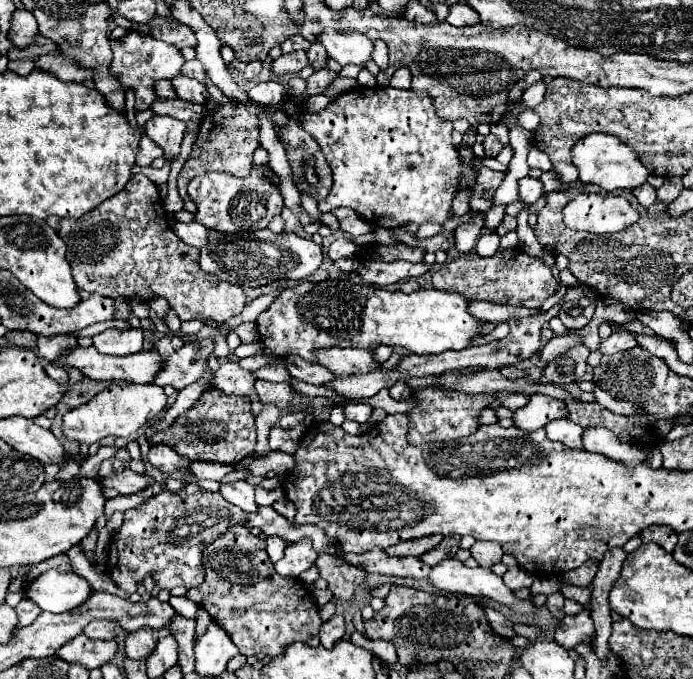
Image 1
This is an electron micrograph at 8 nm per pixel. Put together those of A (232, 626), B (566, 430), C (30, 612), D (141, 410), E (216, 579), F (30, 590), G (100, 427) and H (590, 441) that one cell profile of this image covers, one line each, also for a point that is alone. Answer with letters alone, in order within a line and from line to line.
A E
B
C
D G
F
H

